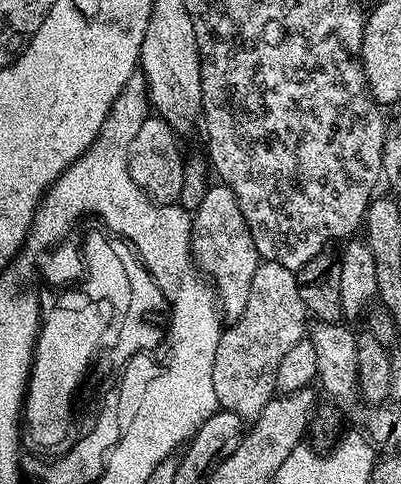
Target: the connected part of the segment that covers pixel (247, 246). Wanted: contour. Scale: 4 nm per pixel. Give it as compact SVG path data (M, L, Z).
M218 182L207 188L204 202L193 209L190 254L198 271L212 285L220 301L223 317L230 322L238 320L240 314L244 314L244 306L248 306L252 277L256 275L260 257L236 194L232 194L230 187L224 183Z

